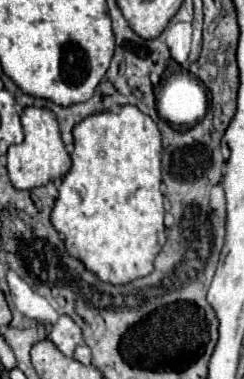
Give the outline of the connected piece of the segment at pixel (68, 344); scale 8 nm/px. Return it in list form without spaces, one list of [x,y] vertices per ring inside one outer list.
[[[60,316],[58,322],[54,324],[52,332],[48,334],[48,340],[54,342],[54,346],[64,354],[64,356],[72,356],[74,348],[78,344],[82,344],[82,332],[80,328],[74,324],[72,318],[68,316]]]

